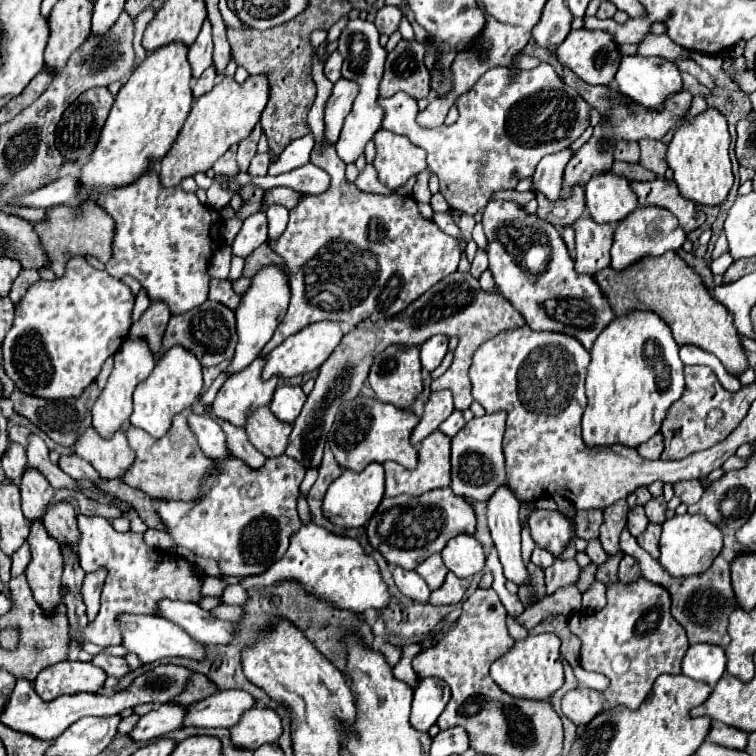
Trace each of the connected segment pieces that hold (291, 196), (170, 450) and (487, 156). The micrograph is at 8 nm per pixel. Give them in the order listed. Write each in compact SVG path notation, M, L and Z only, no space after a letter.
M273 187L273 189L265 191L263 203L265 203L265 205L279 203L279 205L283 205L283 207L287 207L287 209L293 209L293 207L299 203L301 197L303 197L303 193L293 191L293 189L289 189L289 187Z
M179 413L173 417L173 425L169 433L161 439L153 439L149 433L141 429L129 427L125 431L131 449L135 451L137 459L135 463L125 471L121 477L129 487L141 489L151 499L175 499L175 501L197 501L201 497L201 485L207 479L207 475L217 469L213 459L205 457L205 453L199 449L195 435L191 433L191 427L187 425L187 413Z
M541 63L531 71L517 71L511 75L507 67L489 69L477 85L463 93L457 99L459 119L453 125L443 125L443 129L425 129L421 127L415 117L419 113L417 101L407 93L397 93L393 97L381 97L379 103L385 107L383 129L389 129L397 135L407 135L413 145L427 151L427 165L439 177L441 195L447 199L449 207L455 211L463 211L467 215L479 213L493 193L501 189L513 189L521 179L531 177L535 165L551 153L559 153L567 149L587 127L589 127L589 111L593 109L579 93L567 87L555 69L549 63Z

